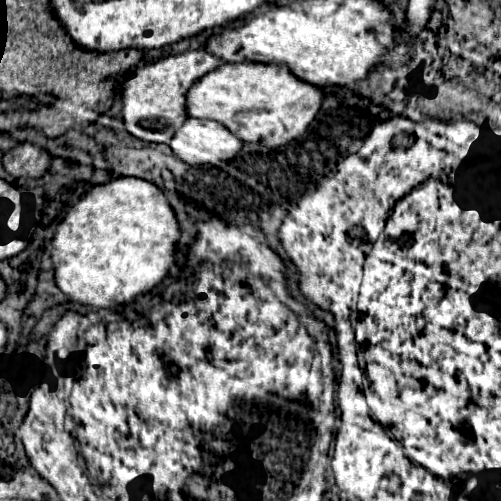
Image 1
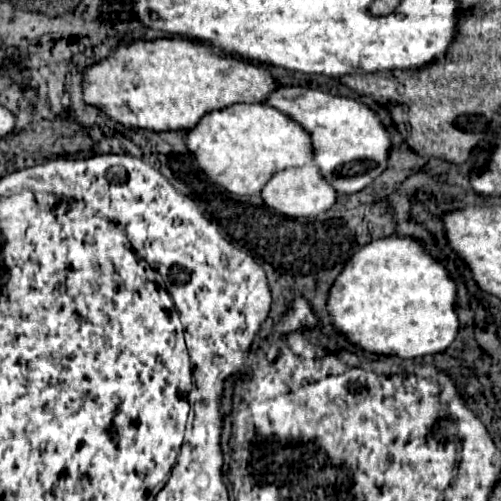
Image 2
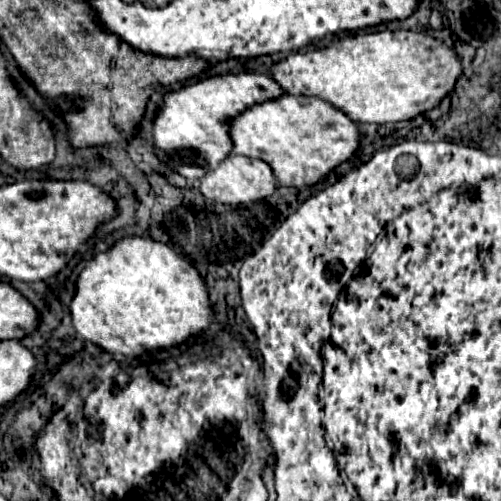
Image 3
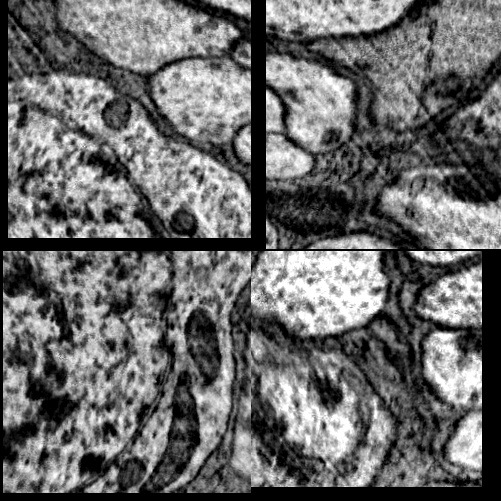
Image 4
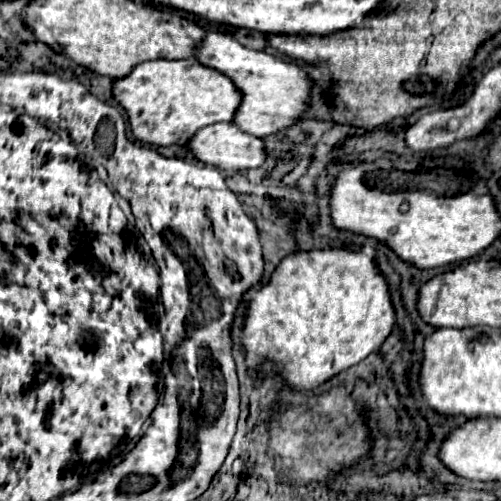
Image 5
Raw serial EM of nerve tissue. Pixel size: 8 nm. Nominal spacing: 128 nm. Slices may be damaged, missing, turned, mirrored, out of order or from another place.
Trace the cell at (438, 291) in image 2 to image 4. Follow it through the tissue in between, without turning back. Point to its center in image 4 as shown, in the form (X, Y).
(319, 276)

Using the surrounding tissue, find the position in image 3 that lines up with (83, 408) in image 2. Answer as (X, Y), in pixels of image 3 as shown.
(424, 398)

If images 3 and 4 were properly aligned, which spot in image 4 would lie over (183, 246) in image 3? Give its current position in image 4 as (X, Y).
(341, 223)

